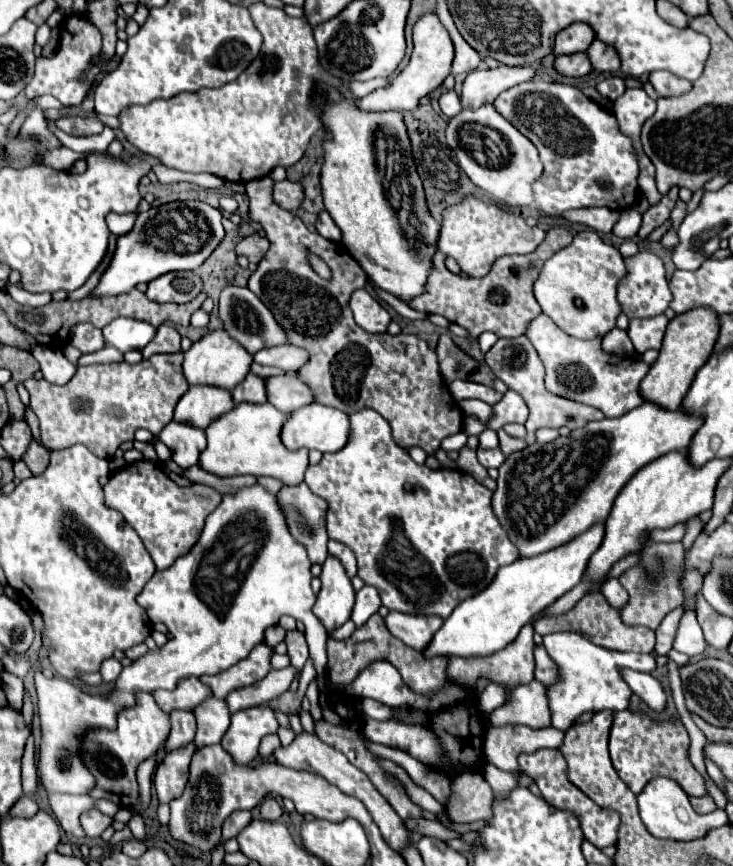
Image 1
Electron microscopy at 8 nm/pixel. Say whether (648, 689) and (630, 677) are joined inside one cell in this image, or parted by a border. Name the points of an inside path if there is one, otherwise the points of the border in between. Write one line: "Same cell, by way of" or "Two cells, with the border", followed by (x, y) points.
Same cell, by way of (645, 681)

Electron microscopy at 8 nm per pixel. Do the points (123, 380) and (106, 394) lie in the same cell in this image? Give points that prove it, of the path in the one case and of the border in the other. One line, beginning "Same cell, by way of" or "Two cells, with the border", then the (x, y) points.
Same cell, by way of (118, 389)

